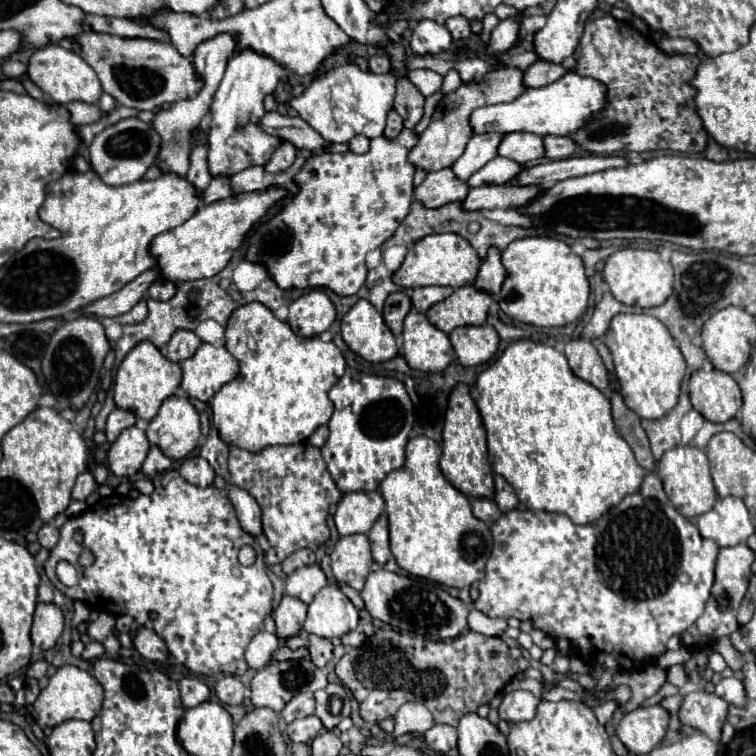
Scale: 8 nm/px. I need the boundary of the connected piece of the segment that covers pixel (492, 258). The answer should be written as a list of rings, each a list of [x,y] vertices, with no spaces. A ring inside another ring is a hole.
[[[489,248],[489,256],[485,256],[485,260],[479,266],[475,286],[479,290],[495,294],[499,292],[503,280],[505,280],[505,266],[501,264],[501,252],[497,252],[497,248]]]

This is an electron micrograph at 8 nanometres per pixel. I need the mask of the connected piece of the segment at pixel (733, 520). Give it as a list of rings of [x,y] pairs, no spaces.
[[[737,496],[719,498],[709,512],[699,516],[697,528],[703,538],[711,538],[719,546],[741,544],[755,532],[749,510]]]

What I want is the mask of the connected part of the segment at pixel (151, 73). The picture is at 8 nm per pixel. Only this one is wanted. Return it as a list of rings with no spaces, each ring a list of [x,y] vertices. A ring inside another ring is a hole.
[[[85,32],[75,36],[81,44],[81,56],[97,72],[103,92],[111,94],[119,104],[137,110],[155,110],[161,104],[189,100],[201,90],[201,80],[193,72],[193,58],[181,56],[167,42],[147,38],[119,38],[111,34]]]

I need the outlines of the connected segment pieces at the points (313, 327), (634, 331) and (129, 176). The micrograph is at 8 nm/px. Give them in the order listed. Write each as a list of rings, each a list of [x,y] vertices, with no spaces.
[[[311,290],[291,302],[289,326],[297,336],[319,336],[335,320],[335,306],[323,290]]]
[[[617,314],[603,338],[613,354],[625,404],[639,418],[665,416],[677,404],[679,386],[685,376],[685,358],[667,326],[649,314]]]
[[[125,118],[117,124],[99,132],[89,148],[91,168],[99,174],[99,178],[109,186],[123,186],[137,182],[145,176],[149,166],[157,160],[157,148],[161,148],[161,136],[153,132],[153,126],[139,118]]]

